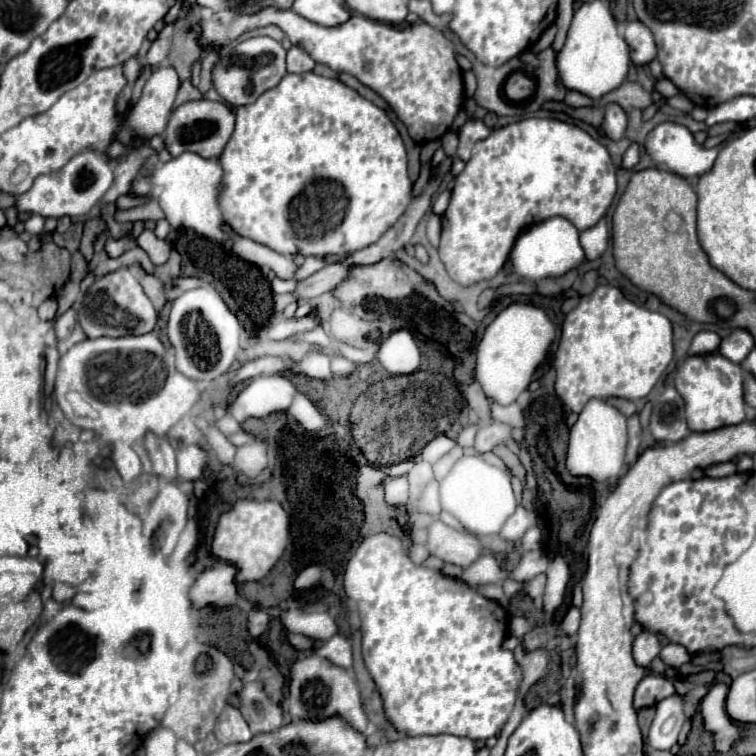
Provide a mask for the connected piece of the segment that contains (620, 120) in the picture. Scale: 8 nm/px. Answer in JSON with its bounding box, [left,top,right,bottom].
[602,103,626,141]

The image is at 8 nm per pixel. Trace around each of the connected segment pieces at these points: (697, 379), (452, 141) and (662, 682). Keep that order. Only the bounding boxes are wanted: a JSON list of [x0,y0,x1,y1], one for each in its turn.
[[674,355,748,433],[442,133,458,159],[634,675,674,709]]

